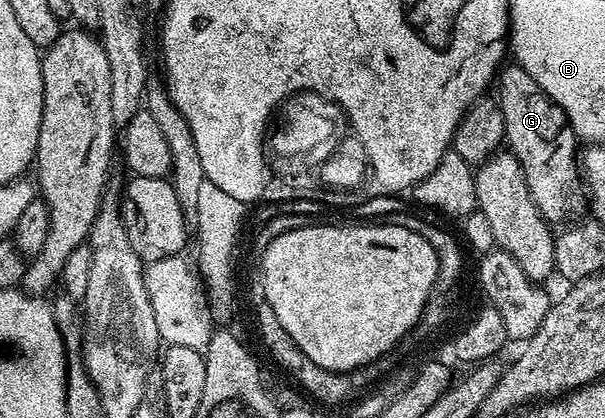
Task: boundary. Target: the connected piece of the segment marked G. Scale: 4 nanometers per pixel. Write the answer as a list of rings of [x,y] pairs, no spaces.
[[[517,64],[504,65],[497,75],[498,86],[497,101],[501,116],[505,116],[505,142],[525,172],[533,204],[537,204],[548,224],[578,223],[588,213],[589,195],[577,150],[575,154],[575,129],[568,122],[563,109],[539,87],[529,72],[525,72],[525,68]]]

